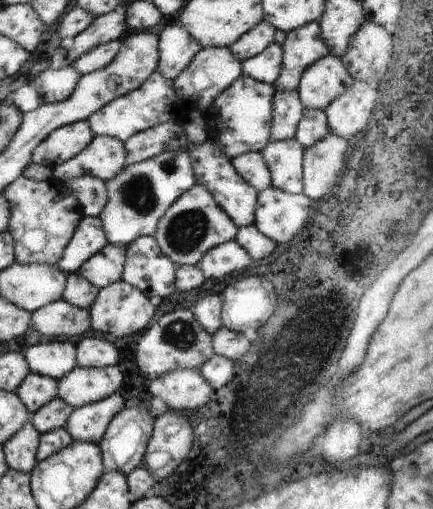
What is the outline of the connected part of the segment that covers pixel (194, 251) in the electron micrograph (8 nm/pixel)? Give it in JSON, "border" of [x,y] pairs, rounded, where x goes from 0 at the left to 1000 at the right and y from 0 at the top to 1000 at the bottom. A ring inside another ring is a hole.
{"border":[[[460,360],[425,377],[370,436],[363,472],[370,485],[406,521],[457,523],[469,501],[517,475],[543,470],[554,450],[499,399],[490,381]]]}

